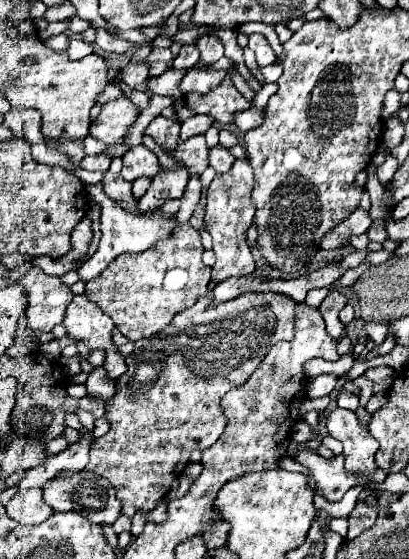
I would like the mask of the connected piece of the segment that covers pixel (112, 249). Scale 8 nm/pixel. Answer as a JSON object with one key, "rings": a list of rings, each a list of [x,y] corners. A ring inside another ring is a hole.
{"rings":[[[101,183],[91,185],[89,195],[91,195],[91,199],[101,207],[101,233],[103,233],[103,235],[101,235],[97,253],[95,253],[91,259],[87,259],[85,263],[81,263],[81,265],[77,267],[77,275],[79,275],[79,279],[85,281],[85,283],[87,283],[87,281],[93,281],[95,277],[99,277],[99,275],[107,269],[107,265],[109,265],[113,259],[117,259],[119,255],[123,255],[123,253],[143,253],[145,249],[149,249],[149,247],[155,245],[157,241],[165,239],[165,237],[171,233],[173,225],[175,225],[175,217],[165,219],[165,217],[163,217],[163,211],[151,213],[153,217],[137,217],[137,213],[123,213],[123,209],[119,209],[119,205],[113,203],[113,201],[105,195]]]}

